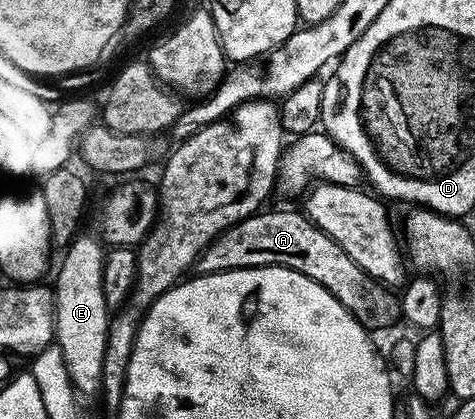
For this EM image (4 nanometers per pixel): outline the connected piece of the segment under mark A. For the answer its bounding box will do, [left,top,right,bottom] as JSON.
[196,209,402,331]

